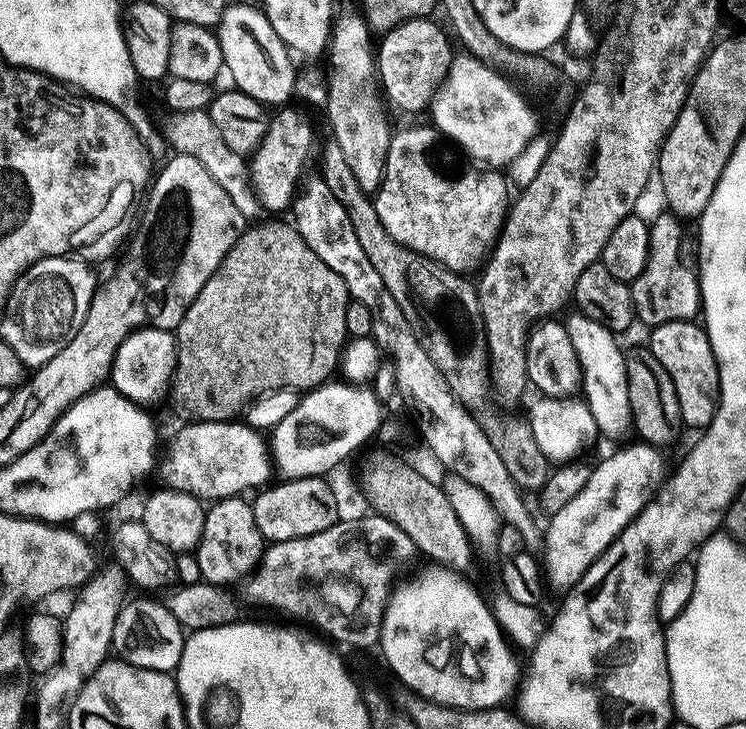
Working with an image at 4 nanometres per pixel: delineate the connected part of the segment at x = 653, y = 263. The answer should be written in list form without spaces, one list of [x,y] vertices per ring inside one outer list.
[[[672,214],[659,216],[655,222],[655,231],[664,232],[661,236],[653,235],[648,242],[648,261],[640,277],[631,281],[633,310],[635,319],[641,324],[655,326],[666,322],[697,319],[702,308],[700,282],[695,271],[692,272],[680,261],[680,248],[676,245],[676,236],[672,231],[678,224]]]

